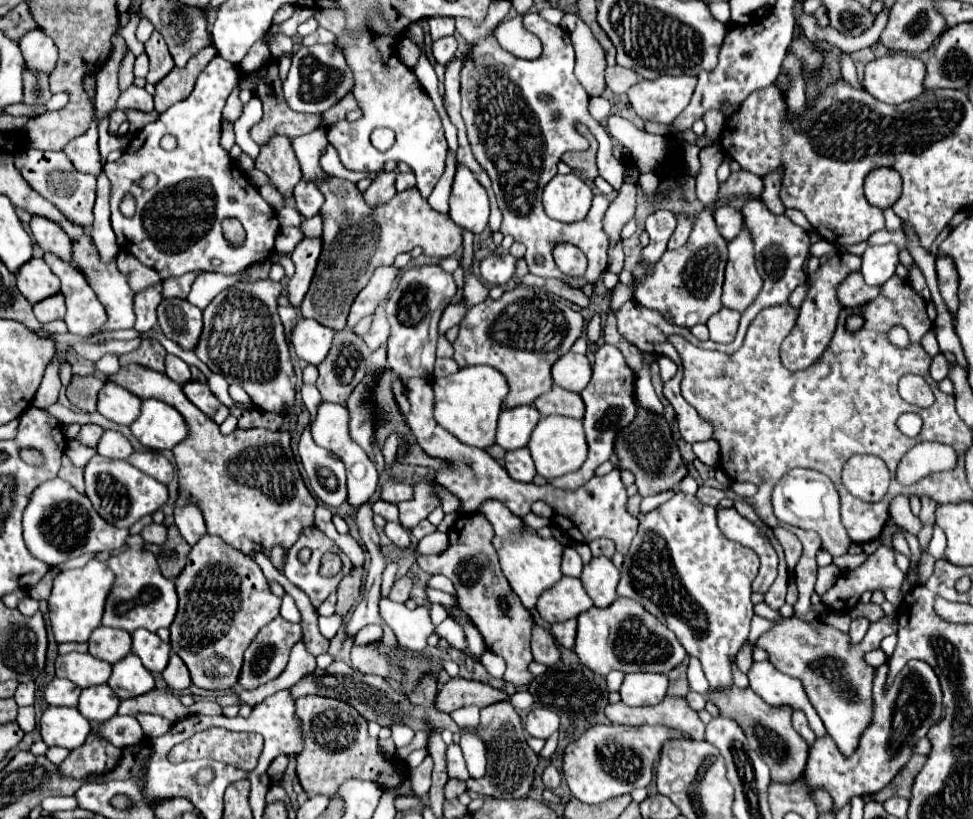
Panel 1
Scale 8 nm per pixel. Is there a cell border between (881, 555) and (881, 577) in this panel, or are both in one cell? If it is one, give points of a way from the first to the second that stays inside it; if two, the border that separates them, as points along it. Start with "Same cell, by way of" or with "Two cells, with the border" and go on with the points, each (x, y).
Same cell, by way of (885, 566)

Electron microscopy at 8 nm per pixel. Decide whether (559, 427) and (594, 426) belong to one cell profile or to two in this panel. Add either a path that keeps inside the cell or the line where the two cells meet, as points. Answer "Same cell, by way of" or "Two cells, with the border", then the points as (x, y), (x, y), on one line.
Two cells, with the border (550, 482), (575, 472), (575, 470), (579, 470), (585, 463), (588, 456), (588, 442), (582, 420)

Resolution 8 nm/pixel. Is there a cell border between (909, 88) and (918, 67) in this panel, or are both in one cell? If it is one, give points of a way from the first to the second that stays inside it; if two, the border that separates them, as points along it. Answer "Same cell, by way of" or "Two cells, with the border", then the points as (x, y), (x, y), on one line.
Same cell, by way of (916, 78)

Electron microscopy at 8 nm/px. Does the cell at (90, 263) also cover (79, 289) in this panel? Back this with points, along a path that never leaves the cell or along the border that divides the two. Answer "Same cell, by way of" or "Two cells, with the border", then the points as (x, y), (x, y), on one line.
Two cells, with the border (74, 266), (85, 277), (90, 289), (93, 289), (98, 301), (101, 301), (106, 310), (105, 325), (95, 330), (92, 334)

